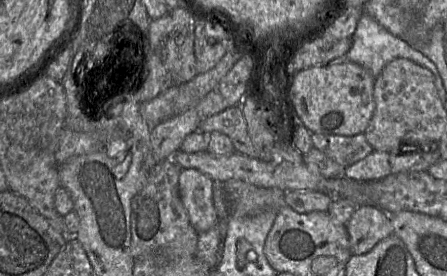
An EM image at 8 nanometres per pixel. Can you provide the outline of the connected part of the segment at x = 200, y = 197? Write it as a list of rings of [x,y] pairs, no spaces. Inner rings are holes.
[[[182,169],[179,196],[197,233],[208,231],[218,223],[213,204],[213,180],[197,169]]]

